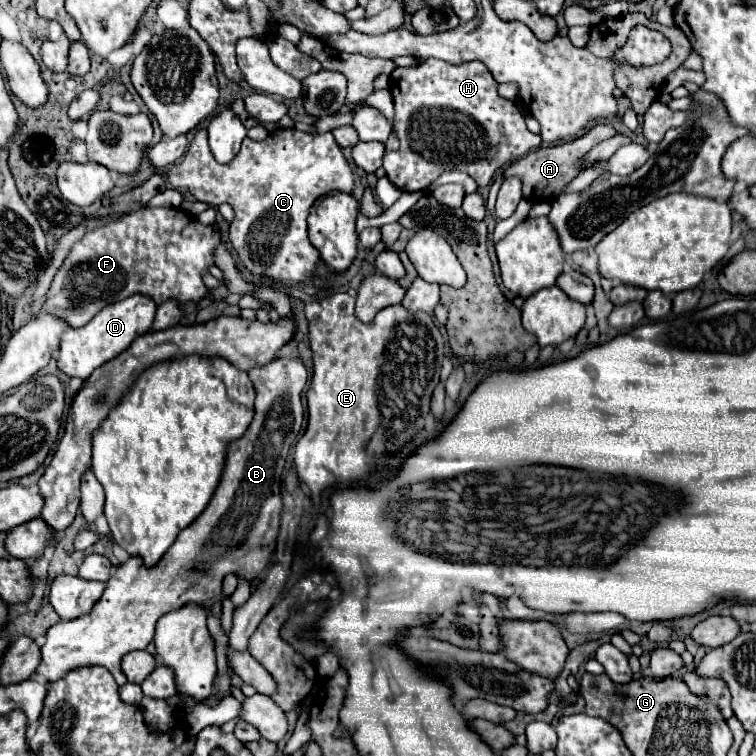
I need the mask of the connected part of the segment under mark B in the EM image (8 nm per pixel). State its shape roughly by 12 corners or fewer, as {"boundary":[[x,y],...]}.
{"boundary":[[298,359],[248,371],[256,413],[204,513],[130,557],[92,615],[48,629],[54,683],[146,649],[156,621],[262,575],[302,427]]}

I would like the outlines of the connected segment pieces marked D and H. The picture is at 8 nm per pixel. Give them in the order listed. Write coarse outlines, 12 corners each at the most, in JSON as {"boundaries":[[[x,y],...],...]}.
{"boundaries":[[[144,295],[104,307],[60,341],[58,367],[88,379],[152,329]],[[484,63],[390,75],[400,191],[478,187],[540,147]]]}

